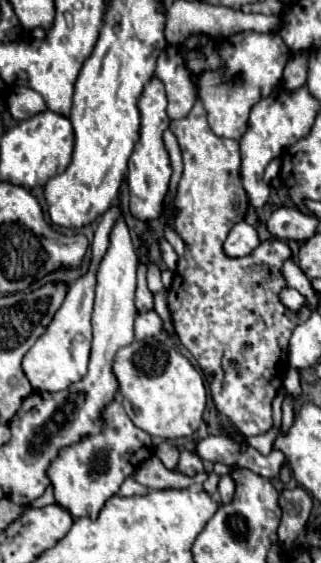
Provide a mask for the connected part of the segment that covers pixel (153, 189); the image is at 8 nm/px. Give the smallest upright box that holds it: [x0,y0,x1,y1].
[127,76,171,222]

